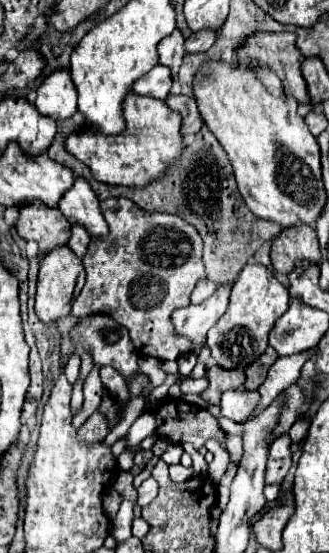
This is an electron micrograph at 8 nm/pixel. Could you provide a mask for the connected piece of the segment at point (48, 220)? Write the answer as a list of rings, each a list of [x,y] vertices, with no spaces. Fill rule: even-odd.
[[[40,201],[20,207],[16,231],[24,241],[36,241],[42,253],[50,253],[70,239],[70,223],[64,215],[58,209],[48,209]]]

